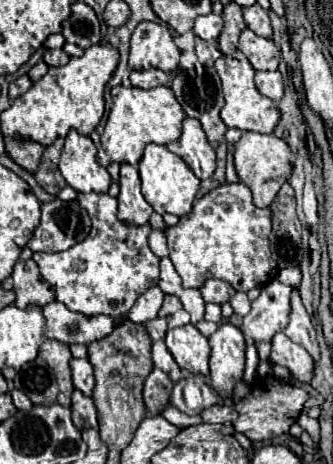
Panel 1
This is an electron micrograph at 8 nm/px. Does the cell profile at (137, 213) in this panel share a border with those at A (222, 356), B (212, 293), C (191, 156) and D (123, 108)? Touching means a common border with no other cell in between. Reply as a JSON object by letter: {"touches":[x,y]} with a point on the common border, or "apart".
{"A":"apart","B":"apart","C":"apart","D":{"touches":[130,164]}}

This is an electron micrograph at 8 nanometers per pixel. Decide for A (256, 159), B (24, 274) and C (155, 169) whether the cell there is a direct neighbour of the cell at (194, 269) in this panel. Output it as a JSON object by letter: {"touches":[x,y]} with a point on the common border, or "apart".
{"A":{"touches":[252,195]},"B":"apart","C":{"touches":[191,210]}}

